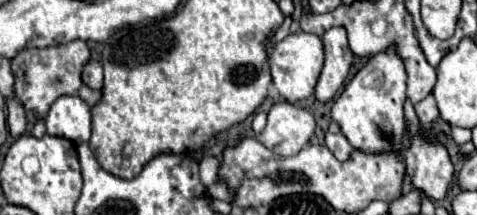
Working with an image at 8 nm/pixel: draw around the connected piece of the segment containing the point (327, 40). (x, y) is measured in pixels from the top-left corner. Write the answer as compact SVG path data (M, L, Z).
M340 26L324 32L322 42L326 50L326 60L324 60L324 68L316 84L316 98L320 102L330 102L336 96L338 88L344 84L350 72L354 54L348 46L348 36L344 28Z

